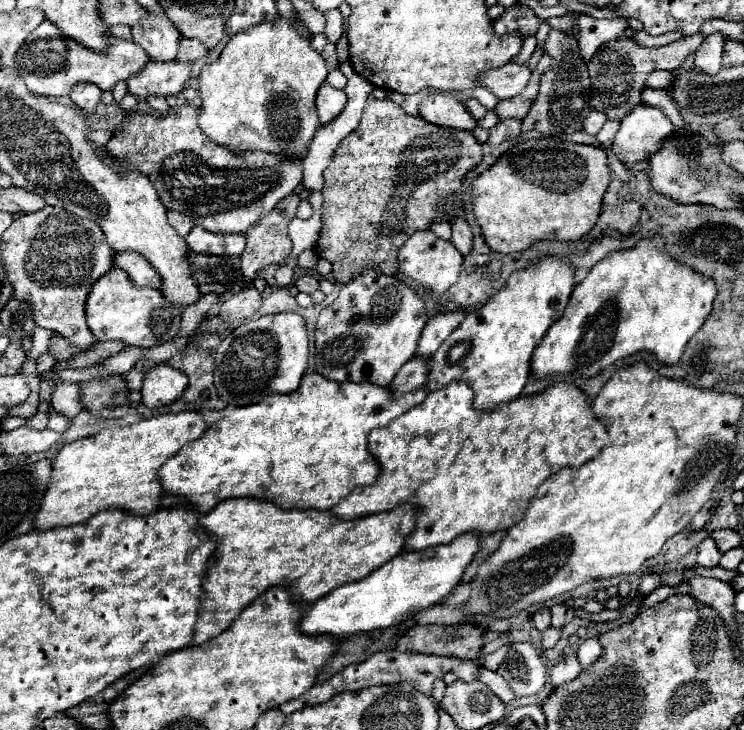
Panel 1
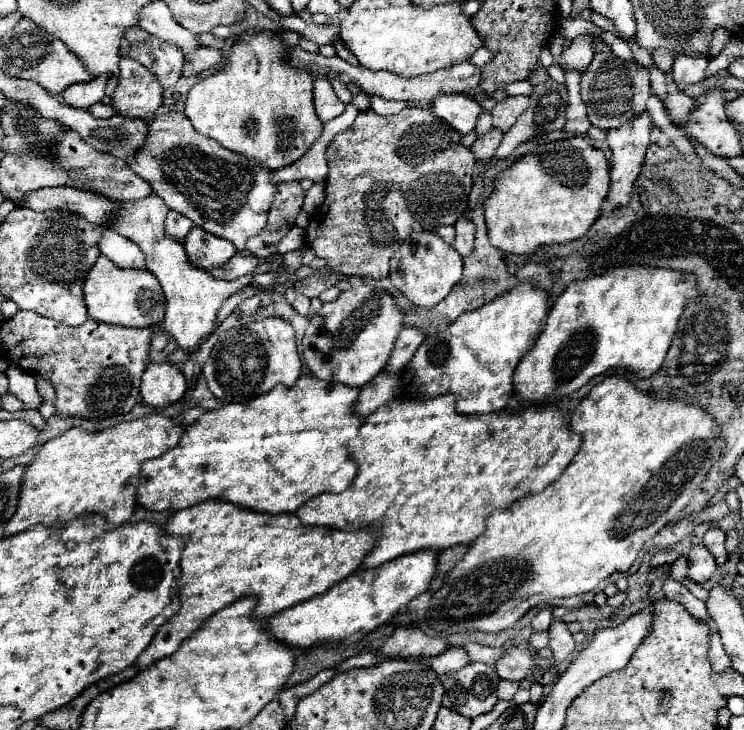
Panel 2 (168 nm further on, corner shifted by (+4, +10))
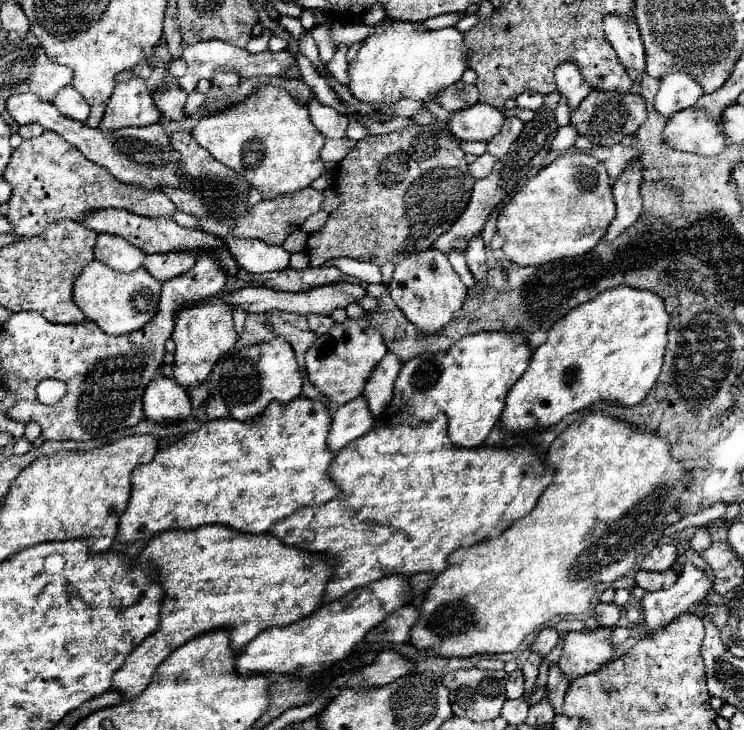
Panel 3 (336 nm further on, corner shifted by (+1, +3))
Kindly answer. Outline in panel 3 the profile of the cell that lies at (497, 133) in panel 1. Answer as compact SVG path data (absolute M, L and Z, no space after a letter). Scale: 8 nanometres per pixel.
M485 153L485 155L477 157L477 159L469 165L469 173L471 173L475 179L483 179L483 177L487 177L487 175L491 173L491 169L493 169L495 163L497 163L497 159L491 157L489 153Z

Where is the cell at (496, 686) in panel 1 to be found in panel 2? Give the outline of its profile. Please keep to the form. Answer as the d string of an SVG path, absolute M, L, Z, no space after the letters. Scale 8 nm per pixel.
M500 680L496 692L498 692L498 698L500 698L500 700L512 700L512 696L518 692L518 682Z

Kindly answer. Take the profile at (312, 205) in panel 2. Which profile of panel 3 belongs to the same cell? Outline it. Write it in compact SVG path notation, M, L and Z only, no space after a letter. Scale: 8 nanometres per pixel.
M319 211L319 213L315 213L315 215L311 215L305 223L303 223L303 231L307 231L307 233L315 233L315 231L319 231L325 223L327 223L327 213L325 211Z

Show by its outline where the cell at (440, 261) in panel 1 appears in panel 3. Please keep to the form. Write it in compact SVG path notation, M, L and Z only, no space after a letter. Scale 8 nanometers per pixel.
M437 249L419 251L407 259L403 259L387 285L389 295L395 305L403 311L403 315L425 335L433 335L441 331L451 319L455 319L457 311L463 307L467 297L467 287L461 283L459 275L453 271L447 255Z

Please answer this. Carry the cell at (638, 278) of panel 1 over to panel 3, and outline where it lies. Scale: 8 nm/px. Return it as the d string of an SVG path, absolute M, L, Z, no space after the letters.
M619 285L619 289L607 289L595 297L595 301L587 301L587 305L573 309L567 313L567 317L563 317L563 321L557 321L547 331L545 343L533 351L527 373L523 373L523 377L507 395L507 405L501 413L501 429L511 435L543 431L557 425L563 417L591 407L597 401L621 407L633 407L641 403L661 371L667 345L667 325L669 315L663 301L651 291L637 291L627 285Z

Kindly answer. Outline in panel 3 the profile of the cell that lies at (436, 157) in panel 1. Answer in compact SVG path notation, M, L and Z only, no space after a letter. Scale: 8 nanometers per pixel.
M415 125L387 135L369 135L339 163L335 187L339 191L341 205L329 215L329 221L321 231L309 235L307 255L311 259L311 267L321 267L337 257L351 257L375 265L399 263L413 253L431 249L435 239L443 235L467 207L473 183L475 179L467 173L465 153L459 143L435 125Z

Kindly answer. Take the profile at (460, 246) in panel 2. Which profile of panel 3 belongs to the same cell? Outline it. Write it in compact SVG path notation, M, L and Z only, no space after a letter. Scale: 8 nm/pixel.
M475 237L475 241L471 241L467 253L465 253L469 271L473 273L473 277L477 281L485 281L487 277L487 255L485 255L485 245L481 237Z

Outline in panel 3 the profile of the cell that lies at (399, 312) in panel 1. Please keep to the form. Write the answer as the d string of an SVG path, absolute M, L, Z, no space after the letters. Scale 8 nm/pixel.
M347 319L343 325L335 325L329 333L321 335L307 351L305 367L309 381L333 403L343 405L361 395L363 385L375 365L385 357L387 345L379 329L369 327L369 319Z

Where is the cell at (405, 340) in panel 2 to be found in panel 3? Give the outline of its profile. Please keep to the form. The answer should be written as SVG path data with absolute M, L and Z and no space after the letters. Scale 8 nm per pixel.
M387 353L379 361L379 365L373 369L371 377L367 379L367 385L363 387L361 395L367 399L367 405L373 415L381 415L387 409L387 405L393 397L395 375L399 375L401 365L403 363L393 353Z

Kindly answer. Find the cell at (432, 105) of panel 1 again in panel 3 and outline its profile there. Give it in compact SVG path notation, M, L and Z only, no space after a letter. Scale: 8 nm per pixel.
M477 103L469 109L453 113L449 121L451 133L459 141L491 141L505 123L505 115L491 105Z

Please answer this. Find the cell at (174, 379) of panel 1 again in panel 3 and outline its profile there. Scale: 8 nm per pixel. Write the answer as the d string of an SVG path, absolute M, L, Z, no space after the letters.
M157 377L143 393L143 411L155 423L183 421L191 413L191 401L187 391L173 379Z

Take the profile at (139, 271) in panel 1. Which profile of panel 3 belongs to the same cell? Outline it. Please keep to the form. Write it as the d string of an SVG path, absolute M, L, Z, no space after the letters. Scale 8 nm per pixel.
M99 233L95 243L95 259L109 265L111 269L131 273L143 265L145 253L141 249L135 249L129 241L117 235Z

